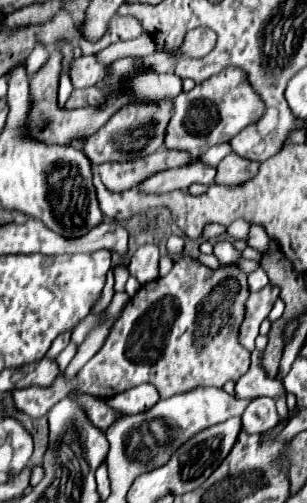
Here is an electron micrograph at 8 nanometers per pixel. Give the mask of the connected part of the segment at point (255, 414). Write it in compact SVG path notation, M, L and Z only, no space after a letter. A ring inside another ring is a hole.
M256 398L242 414L242 427L248 434L268 432L278 424L278 412L272 398ZM274 414L274 416L272 416ZM262 422L262 424L260 424Z

